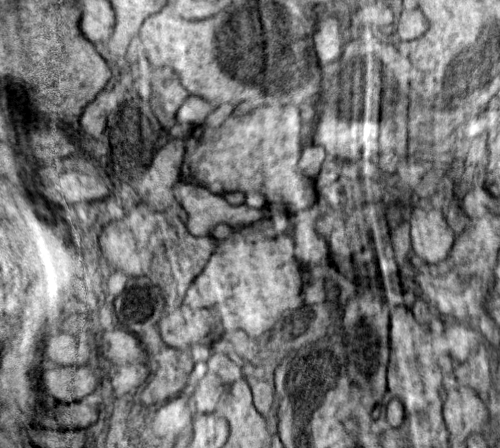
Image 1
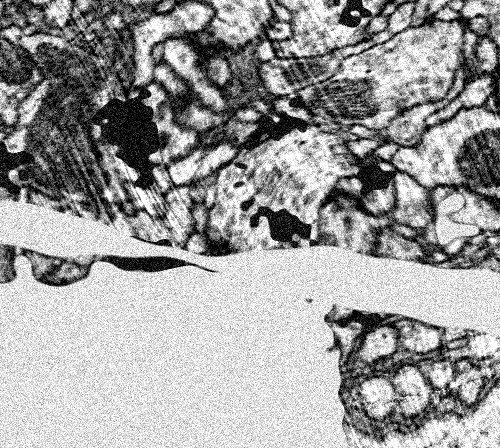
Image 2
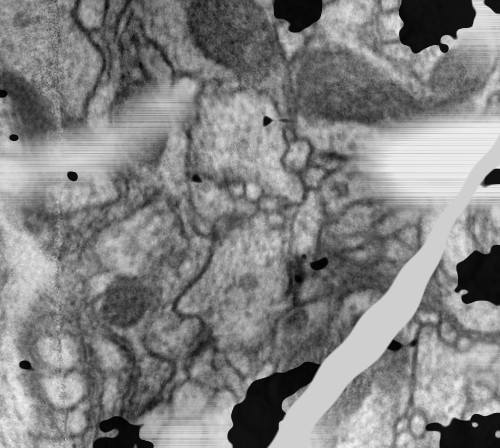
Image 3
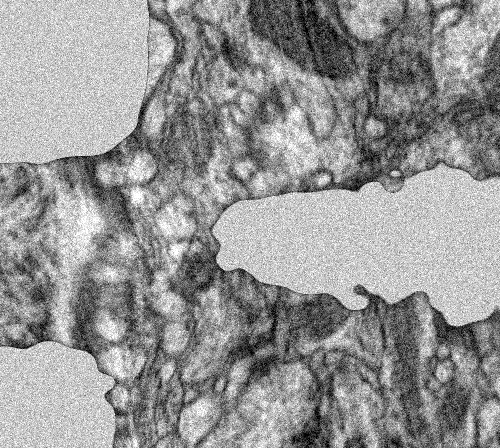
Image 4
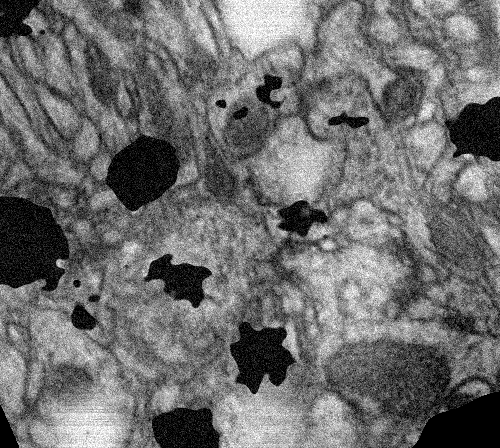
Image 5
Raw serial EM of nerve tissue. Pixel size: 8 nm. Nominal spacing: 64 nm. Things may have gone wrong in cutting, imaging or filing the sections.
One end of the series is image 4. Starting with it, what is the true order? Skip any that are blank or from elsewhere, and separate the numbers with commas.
4, 5, 1, 3, 2

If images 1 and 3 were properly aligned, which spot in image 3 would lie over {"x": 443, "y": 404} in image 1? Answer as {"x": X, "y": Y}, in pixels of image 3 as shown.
{"x": 463, "y": 407}

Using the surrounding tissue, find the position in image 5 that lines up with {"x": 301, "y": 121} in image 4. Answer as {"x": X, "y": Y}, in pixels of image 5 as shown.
{"x": 372, "y": 289}

